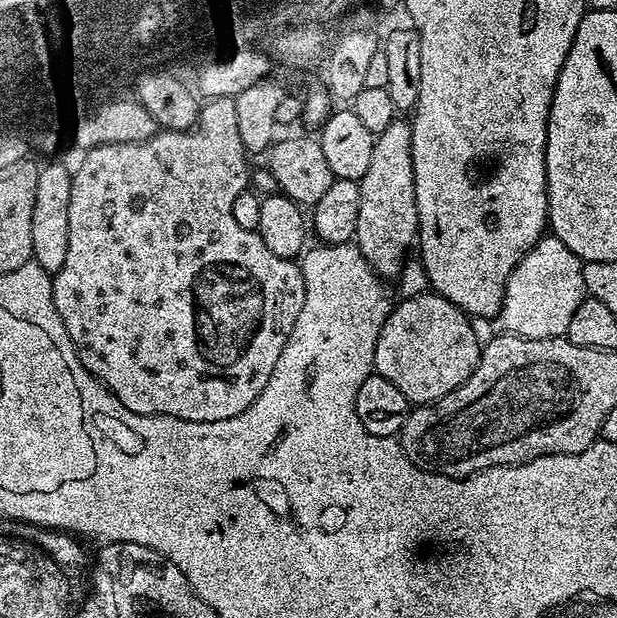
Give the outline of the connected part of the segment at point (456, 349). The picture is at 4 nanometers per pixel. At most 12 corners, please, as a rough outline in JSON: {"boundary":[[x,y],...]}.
{"boundary":[[405,296],[373,369],[410,404],[459,388],[481,358],[470,315]]}

